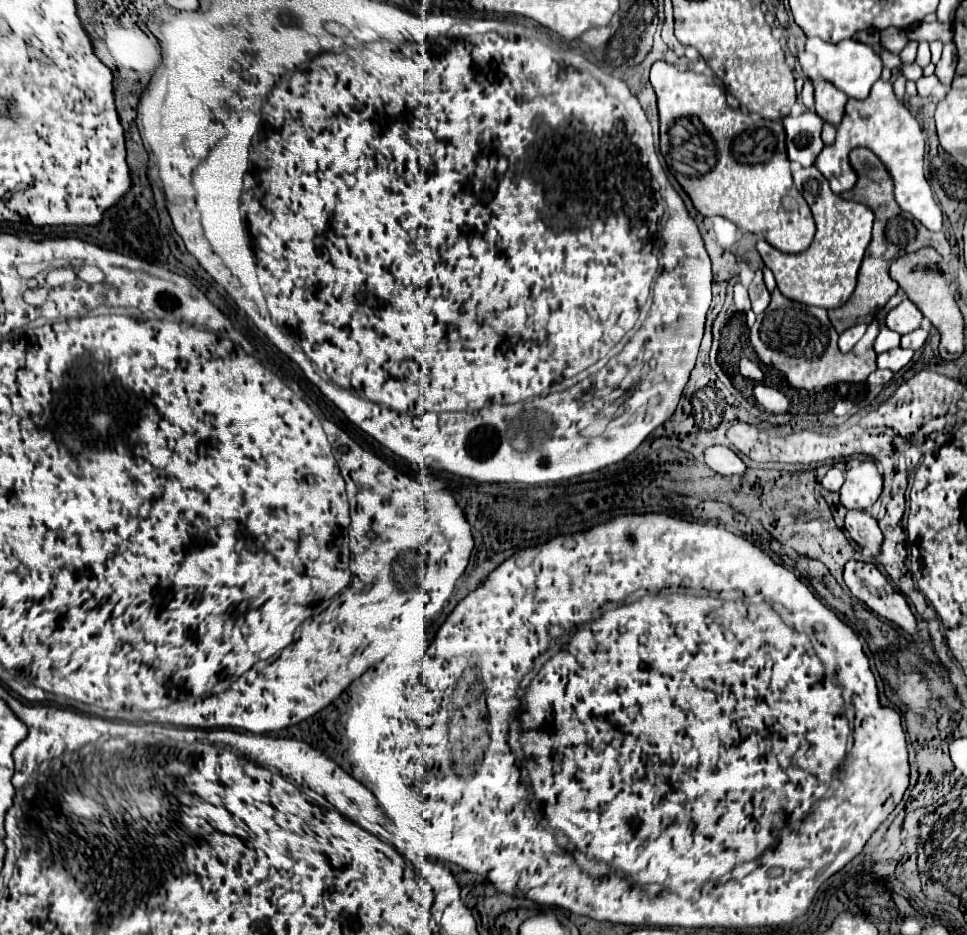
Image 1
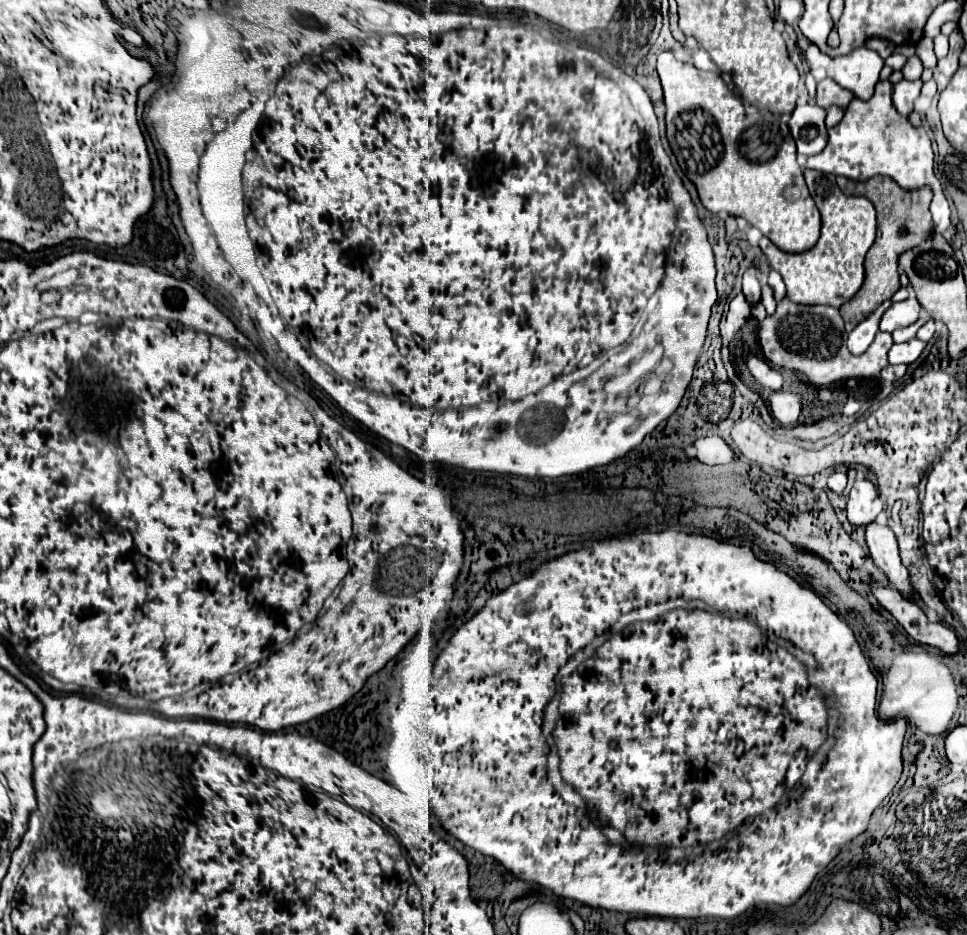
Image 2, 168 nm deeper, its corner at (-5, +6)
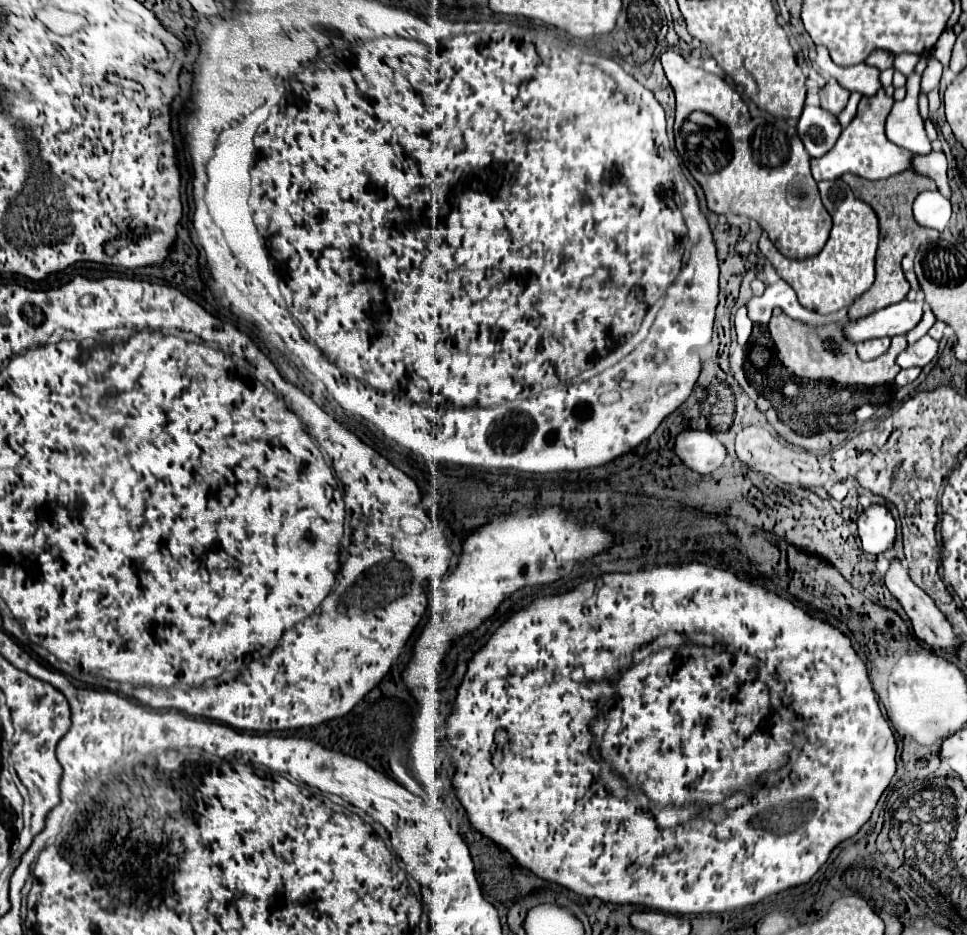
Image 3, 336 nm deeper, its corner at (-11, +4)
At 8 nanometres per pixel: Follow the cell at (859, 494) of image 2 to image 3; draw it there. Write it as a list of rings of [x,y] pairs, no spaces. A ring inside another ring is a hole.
[[[874,505],[864,511],[858,521],[858,535],[862,549],[870,555],[882,555],[894,547],[896,521],[884,505]]]

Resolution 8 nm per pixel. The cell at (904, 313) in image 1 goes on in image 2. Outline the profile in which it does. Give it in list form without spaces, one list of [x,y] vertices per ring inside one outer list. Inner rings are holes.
[[[910,293],[910,297],[906,301],[890,305],[890,309],[882,315],[880,331],[892,333],[894,329],[902,329],[902,327],[908,327],[908,325],[916,323],[916,319],[920,317],[920,309],[922,307],[920,307],[918,299],[914,297],[914,293]]]

